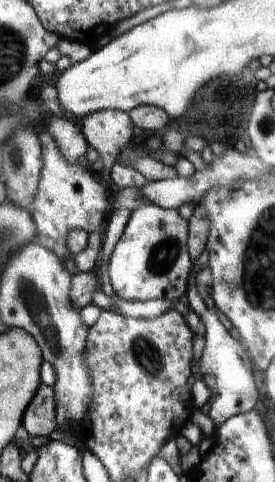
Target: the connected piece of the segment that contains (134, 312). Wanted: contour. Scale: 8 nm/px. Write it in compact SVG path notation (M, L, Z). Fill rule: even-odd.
M99 290L93 296L93 304L97 304L101 310L117 312L125 318L137 318L137 320L155 320L175 308L175 302L171 300L147 300L147 302L127 302L123 298L111 300L103 294L103 290Z

